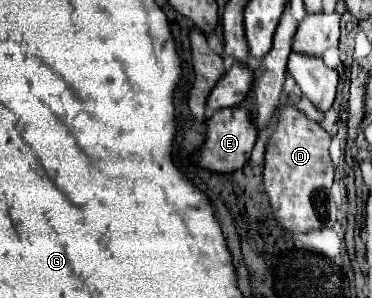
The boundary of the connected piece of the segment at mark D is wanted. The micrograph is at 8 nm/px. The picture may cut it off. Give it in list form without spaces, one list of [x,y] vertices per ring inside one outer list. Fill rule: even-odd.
[[[282,108],[274,134],[266,144],[266,162],[264,162],[264,192],[270,200],[272,214],[282,230],[304,234],[310,230],[332,228],[338,222],[338,206],[330,196],[330,186],[334,180],[334,164],[330,158],[330,142],[332,136],[314,120],[306,118],[302,112],[294,108]]]

